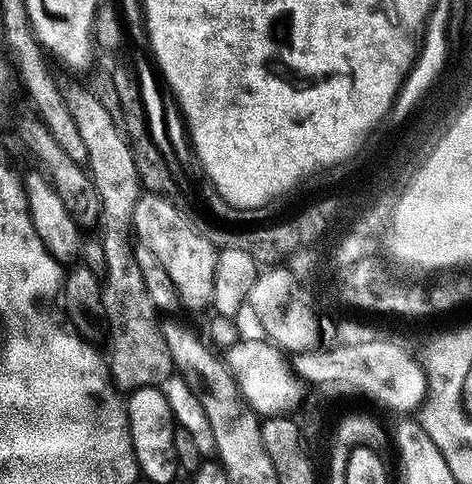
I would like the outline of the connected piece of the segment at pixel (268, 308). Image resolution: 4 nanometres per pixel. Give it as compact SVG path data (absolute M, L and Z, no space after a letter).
M284 267L263 271L250 290L248 299L255 304L251 315L265 332L261 333L285 353L299 354L313 351L319 345L316 343L320 340L322 329L320 321L312 317L311 309L308 309L304 292L296 286L292 277L288 276L290 271Z

